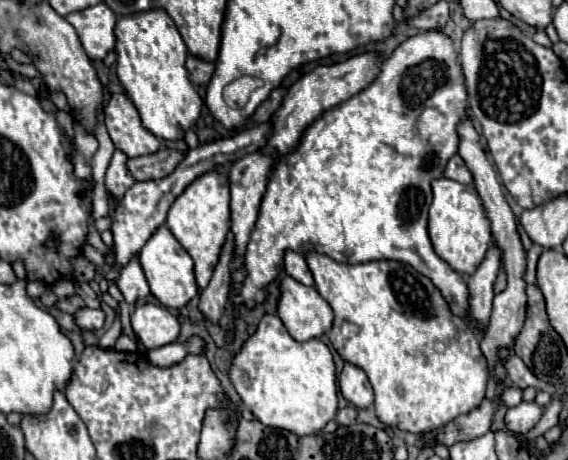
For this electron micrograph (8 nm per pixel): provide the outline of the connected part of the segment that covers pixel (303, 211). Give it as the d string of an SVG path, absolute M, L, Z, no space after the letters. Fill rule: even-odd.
M426 31L426 33L420 33L420 35L414 35L410 39L406 39L384 63L382 63L382 69L380 69L380 75L378 79L364 91L356 93L354 97L346 99L344 103L324 111L312 125L308 125L298 141L298 145L288 151L276 165L276 169L272 171L272 177L270 177L270 191L266 189L266 195L262 199L262 205L260 205L260 211L258 211L258 219L256 219L256 225L250 233L250 241L246 245L246 255L244 255L244 269L246 269L246 277L242 281L242 287L230 295L232 299L232 305L238 307L238 305L244 305L248 309L254 309L258 305L262 305L266 301L266 287L280 277L282 269L284 269L284 253L288 249L296 251L296 253L310 253L310 251L316 251L316 253L322 253L322 255L328 255L330 259L338 261L338 263L366 263L366 261L380 261L380 259L392 259L392 261L400 261L400 263L408 263L412 265L416 271L420 271L422 275L426 275L444 295L444 299L450 303L450 309L466 319L468 317L468 291L466 291L466 283L464 279L446 263L442 261L436 253L434 253L434 247L432 247L432 241L428 237L428 207L432 203L432 187L430 183L438 177L444 175L444 169L446 169L446 163L448 159L456 153L458 149L458 133L456 133L456 123L460 117L464 117L464 111L466 111L466 87L464 87L464 75L462 75L462 69L460 69L460 63L458 63L458 55L454 51L454 45L452 41L440 33L440 31Z

